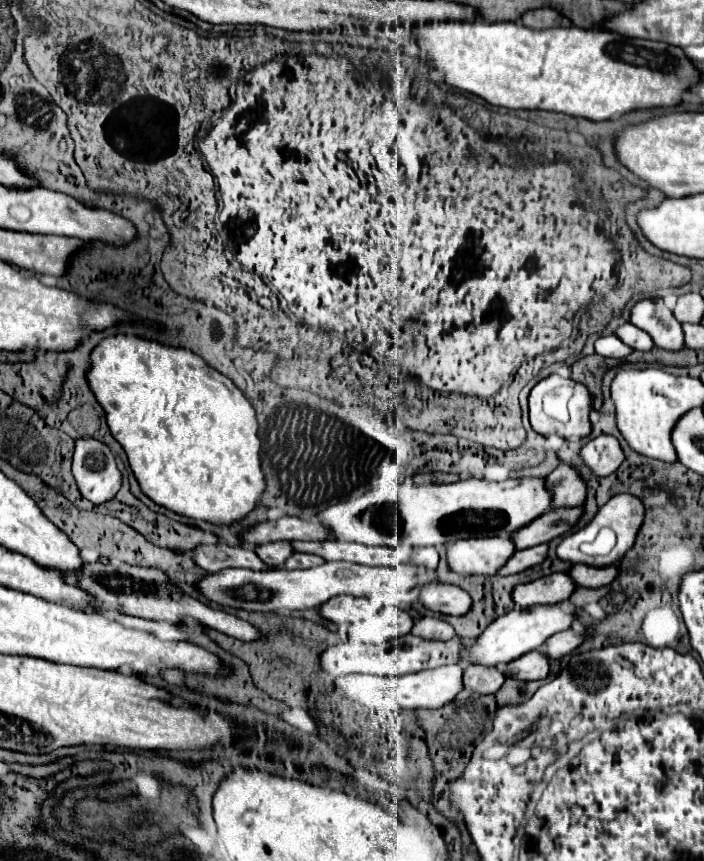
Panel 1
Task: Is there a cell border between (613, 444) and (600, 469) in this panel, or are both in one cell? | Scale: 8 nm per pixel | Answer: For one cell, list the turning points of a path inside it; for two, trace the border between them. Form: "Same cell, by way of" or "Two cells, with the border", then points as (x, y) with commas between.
Same cell, by way of (607, 468)

